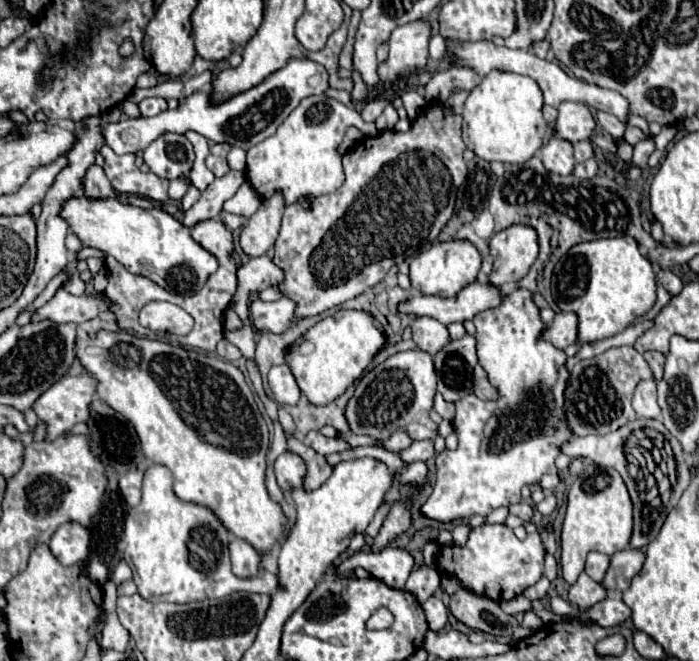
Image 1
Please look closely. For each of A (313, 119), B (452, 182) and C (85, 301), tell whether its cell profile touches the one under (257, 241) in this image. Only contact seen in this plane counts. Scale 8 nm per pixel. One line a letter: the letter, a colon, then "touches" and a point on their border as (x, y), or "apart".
A: touches (275, 195)
B: touches (279, 230)
C: apart

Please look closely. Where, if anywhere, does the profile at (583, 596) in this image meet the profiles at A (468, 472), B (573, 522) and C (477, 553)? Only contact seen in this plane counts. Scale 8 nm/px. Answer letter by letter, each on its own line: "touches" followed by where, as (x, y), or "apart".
A: apart
B: touches (577, 578)
C: apart

